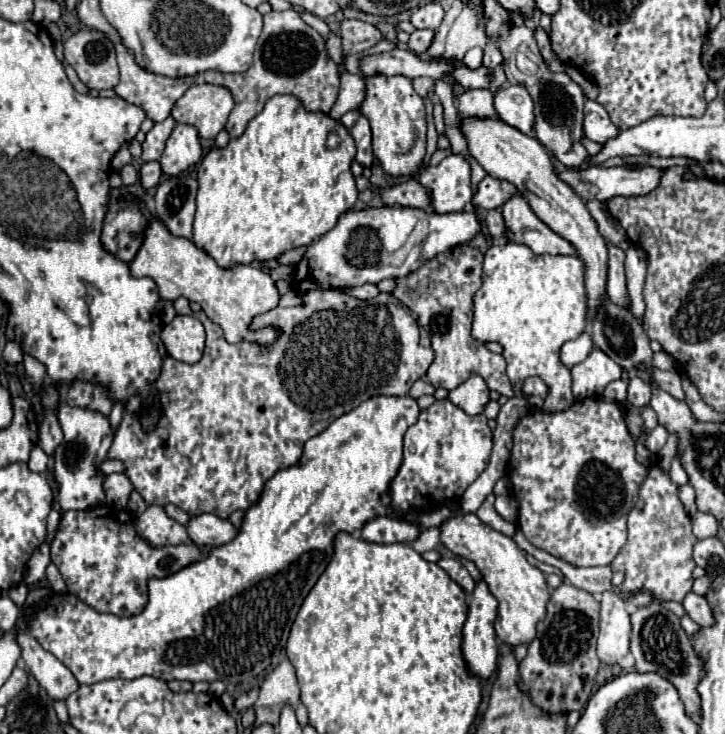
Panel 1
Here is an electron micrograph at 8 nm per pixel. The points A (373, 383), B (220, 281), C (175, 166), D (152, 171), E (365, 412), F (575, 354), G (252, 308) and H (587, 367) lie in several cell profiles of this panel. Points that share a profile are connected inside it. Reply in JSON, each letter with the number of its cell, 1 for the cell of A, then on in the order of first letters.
{"A":1,"B":2,"C":3,"D":4,"E":5,"F":6,"G":2,"H":7}

